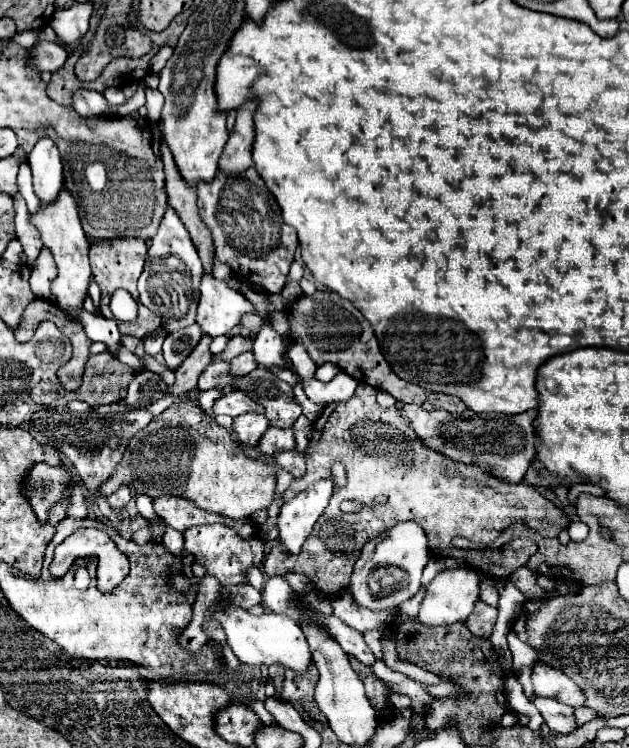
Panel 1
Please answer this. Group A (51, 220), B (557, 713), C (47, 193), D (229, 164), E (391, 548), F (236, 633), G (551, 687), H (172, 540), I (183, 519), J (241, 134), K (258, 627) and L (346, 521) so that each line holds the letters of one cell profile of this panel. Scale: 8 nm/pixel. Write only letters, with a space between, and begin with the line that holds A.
A
B
C
D J
E
F K
G
H
I
L

